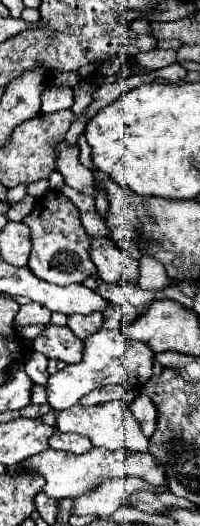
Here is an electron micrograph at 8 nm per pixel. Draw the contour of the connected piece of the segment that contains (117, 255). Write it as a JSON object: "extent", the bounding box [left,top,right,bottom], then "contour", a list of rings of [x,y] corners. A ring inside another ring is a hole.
{"extent":[91,238,139,284],"contour":[[[91,238],[91,260],[97,264],[97,274],[103,282],[139,284],[139,262],[125,256],[113,240]]]}

